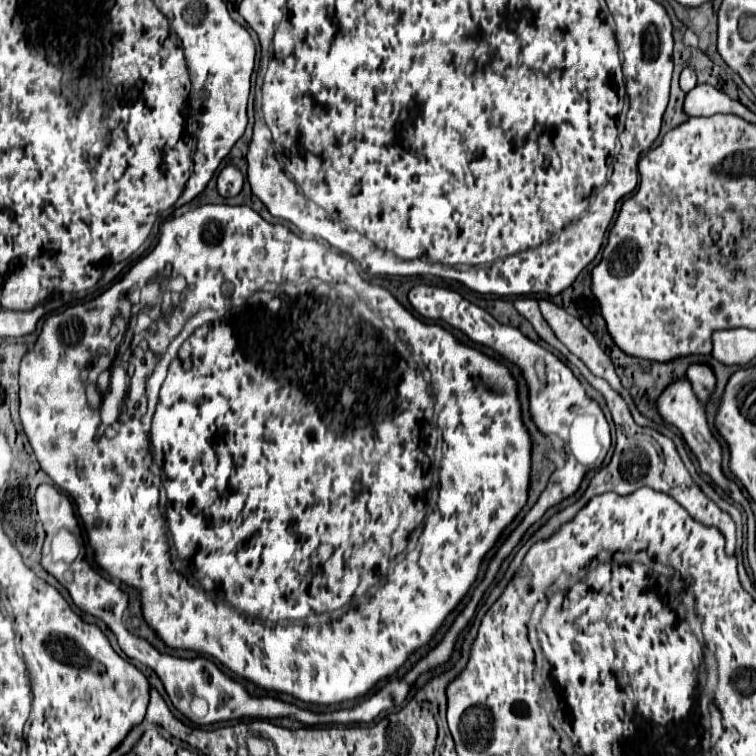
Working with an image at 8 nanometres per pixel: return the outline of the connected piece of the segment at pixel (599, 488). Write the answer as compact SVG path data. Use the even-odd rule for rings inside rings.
M517 298L513 304L515 304L517 312L519 312L521 316L525 316L525 318L533 324L533 328L535 328L537 334L539 334L549 346L557 348L571 364L575 364L575 366L581 370L581 374L587 378L587 382L589 382L595 390L599 390L599 392L605 396L607 408L609 408L609 412L611 412L611 416L613 416L615 428L617 428L617 446L615 446L615 452L613 452L611 462L609 462L605 468L601 468L601 470L593 476L593 480L591 480L587 492L585 492L573 506L569 506L569 508L561 510L557 516L553 516L545 526L541 526L541 528L517 550L517 558L521 560L523 554L527 554L529 546L533 546L535 542L541 542L541 540L551 538L563 524L567 524L569 520L573 520L575 514L577 514L593 496L599 496L599 494L605 494L605 492L615 492L615 494L619 494L619 496L629 496L629 494L633 494L639 486L649 486L649 488L653 488L653 490L657 490L657 492L665 492L665 494L673 496L673 498L691 514L693 520L701 522L703 526L715 526L715 528L725 536L725 554L731 556L733 550L735 550L735 524L733 524L731 516L725 514L723 510L719 510L717 504L711 502L711 500L699 490L699 486L691 480L689 472L685 470L685 466L683 466L683 462L681 462L681 458L679 458L679 454L677 454L677 450L675 450L673 440L667 438L667 436L663 436L663 434L659 434L659 432L653 430L653 428L641 428L641 426L635 424L635 420L631 418L631 412L629 412L625 400L623 400L603 378L597 378L595 374L591 374L589 368L587 368L579 358L575 358L575 356L557 340L557 336L553 334L553 330L549 328L549 324L543 320L535 298Z

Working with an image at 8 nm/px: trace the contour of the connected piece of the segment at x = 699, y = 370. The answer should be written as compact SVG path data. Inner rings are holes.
M689 364L689 368L687 368L687 380L691 382L693 392L697 394L699 400L707 400L709 392L715 386L713 370L707 364Z

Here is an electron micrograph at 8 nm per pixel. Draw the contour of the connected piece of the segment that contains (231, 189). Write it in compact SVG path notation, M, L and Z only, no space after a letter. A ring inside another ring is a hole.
M229 164L229 166L225 166L225 168L219 172L217 190L219 190L221 196L227 196L227 198L229 198L229 196L237 196L237 194L241 192L241 188L243 188L243 182L245 182L245 178L243 178L241 170L239 170L237 166Z

